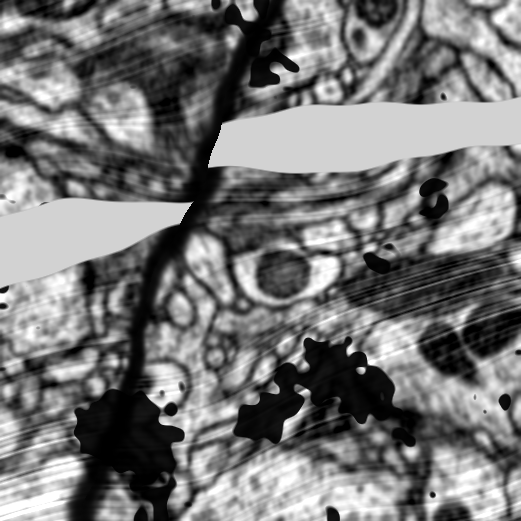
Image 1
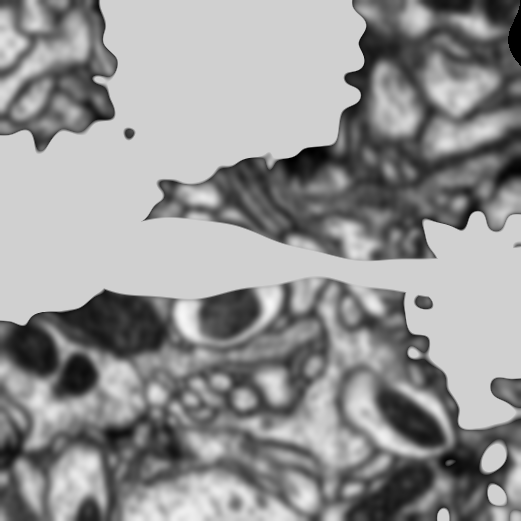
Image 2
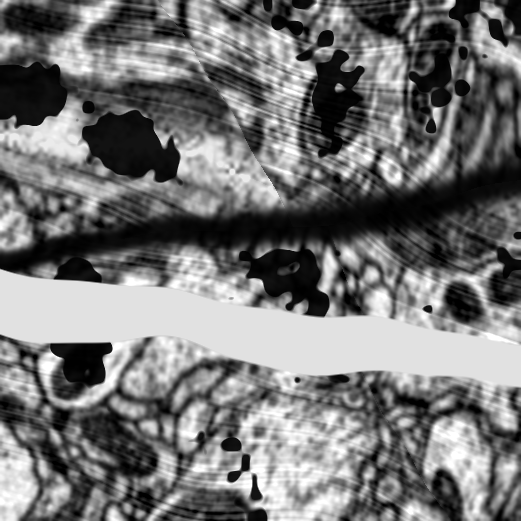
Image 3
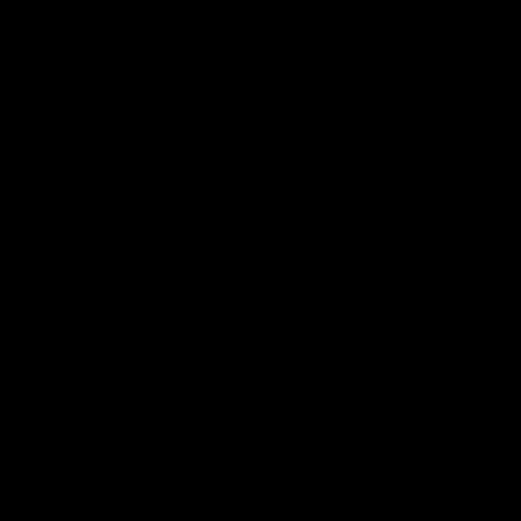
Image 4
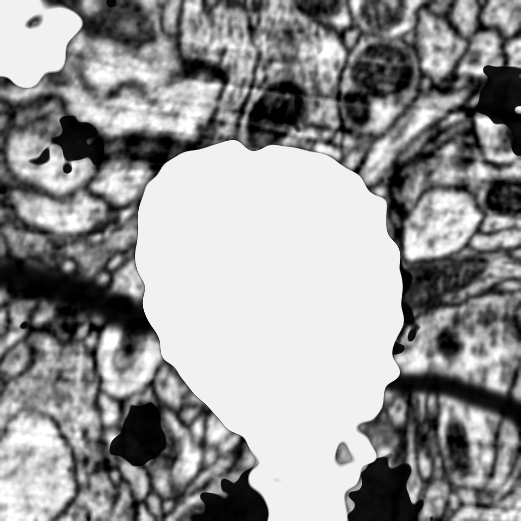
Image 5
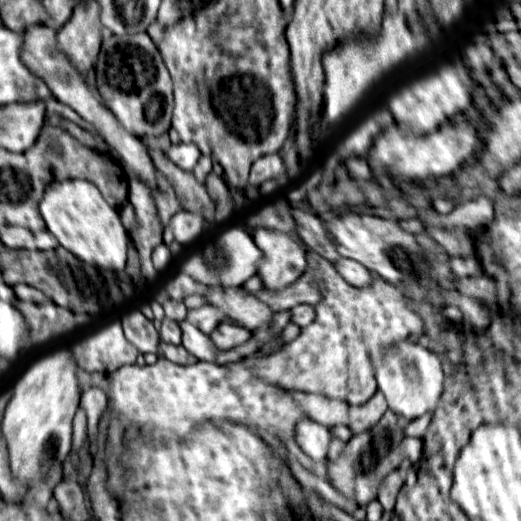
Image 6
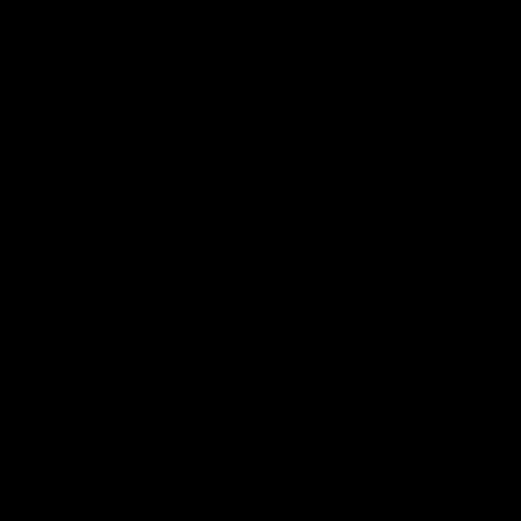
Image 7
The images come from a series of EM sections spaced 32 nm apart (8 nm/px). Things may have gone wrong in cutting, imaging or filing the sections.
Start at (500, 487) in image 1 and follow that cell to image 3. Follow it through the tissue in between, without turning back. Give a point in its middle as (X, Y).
(456, 475)

